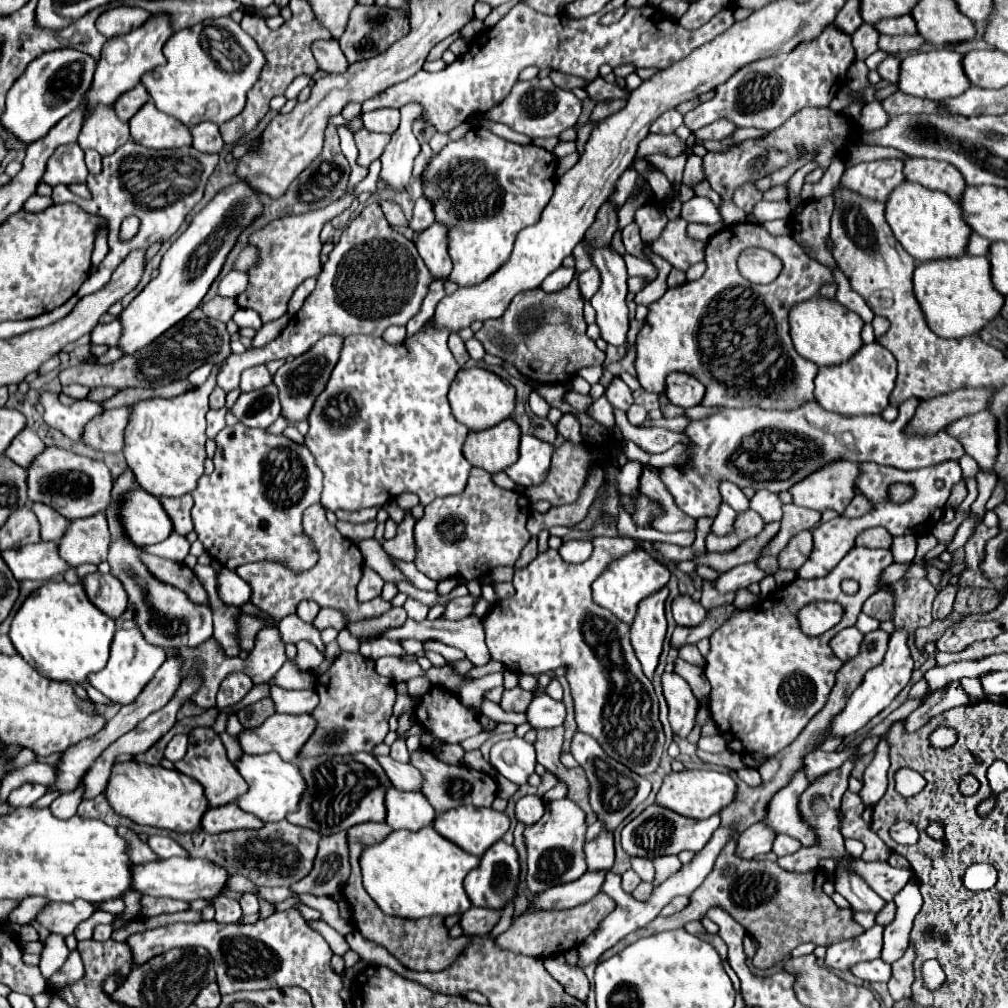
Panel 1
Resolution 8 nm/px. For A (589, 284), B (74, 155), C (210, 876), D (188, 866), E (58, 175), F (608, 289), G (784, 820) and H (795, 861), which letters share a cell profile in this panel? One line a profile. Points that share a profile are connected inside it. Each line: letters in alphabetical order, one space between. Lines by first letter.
A
B E
C D
F
G
H

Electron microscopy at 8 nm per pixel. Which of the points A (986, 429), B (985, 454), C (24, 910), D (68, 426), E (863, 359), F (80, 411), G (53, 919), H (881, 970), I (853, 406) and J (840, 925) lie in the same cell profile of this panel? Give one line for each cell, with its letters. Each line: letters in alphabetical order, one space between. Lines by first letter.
A B
C
D F
E I
G
H
J

